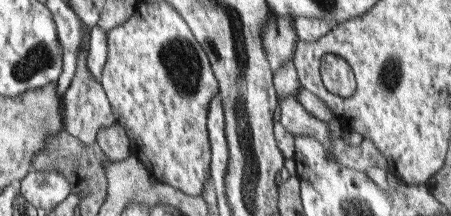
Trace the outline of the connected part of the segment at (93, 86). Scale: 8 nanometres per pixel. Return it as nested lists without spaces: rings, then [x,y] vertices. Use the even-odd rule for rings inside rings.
[[[84,32],[82,36],[82,48],[78,50],[78,64],[70,86],[62,96],[62,122],[64,131],[80,139],[84,144],[92,145],[96,141],[97,133],[102,127],[108,127],[115,123],[109,99],[100,83],[88,70],[88,48],[90,47],[90,32]]]

